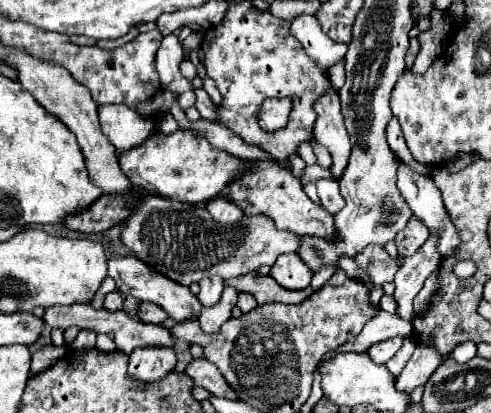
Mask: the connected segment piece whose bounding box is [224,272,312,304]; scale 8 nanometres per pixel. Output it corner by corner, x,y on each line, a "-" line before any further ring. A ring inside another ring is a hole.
256,272
238,276
238,278
230,278
224,284
234,286
240,292
250,292
258,304
268,304
268,302
300,304
300,302
304,302
304,298
308,298
312,294
310,286
306,290
286,290
270,276
258,276

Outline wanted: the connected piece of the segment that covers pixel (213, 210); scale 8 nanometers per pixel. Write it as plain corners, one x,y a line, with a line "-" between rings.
222,196
208,200
206,210
212,214
214,222
220,226
236,226
236,222
240,222
242,218
242,210
234,206
230,200
224,200

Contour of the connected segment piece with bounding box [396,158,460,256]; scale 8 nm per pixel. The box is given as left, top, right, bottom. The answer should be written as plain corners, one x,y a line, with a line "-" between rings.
400,158
398,162
400,162
400,170
398,170
396,184
400,186
400,194
404,194
404,200
408,202
410,210
418,220
422,220
430,230
440,232
438,250
442,256
450,256
454,248
460,244
460,236
450,222
450,216
440,198
440,190
436,190
436,184
432,182
430,176
422,176
414,172

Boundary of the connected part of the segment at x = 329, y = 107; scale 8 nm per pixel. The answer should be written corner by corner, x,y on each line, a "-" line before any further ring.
328,88
316,102
314,102
316,118
316,140
318,144
326,146
332,154
332,166
330,172
340,178
350,154
350,138
348,130
344,126
344,116
340,112
340,100
338,92
334,88

